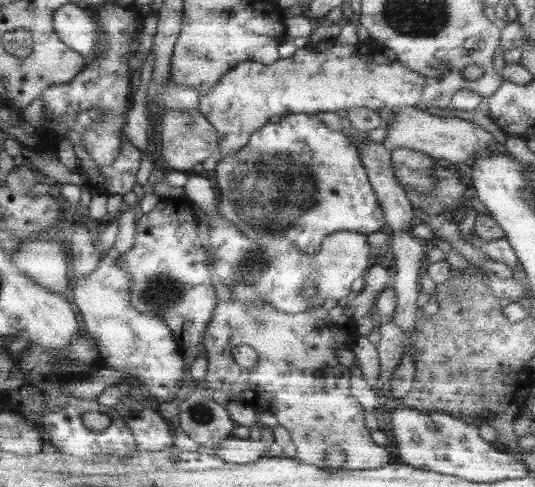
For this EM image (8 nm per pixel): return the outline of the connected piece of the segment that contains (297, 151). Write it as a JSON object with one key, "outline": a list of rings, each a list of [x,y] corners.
{"outline":[[[288,114],[280,123],[260,129],[236,156],[218,163],[223,215],[254,239],[256,247],[266,247],[280,236],[308,255],[319,253],[323,239],[332,233],[377,232],[385,227],[384,215],[360,157],[352,139],[332,131],[318,115]]]}

